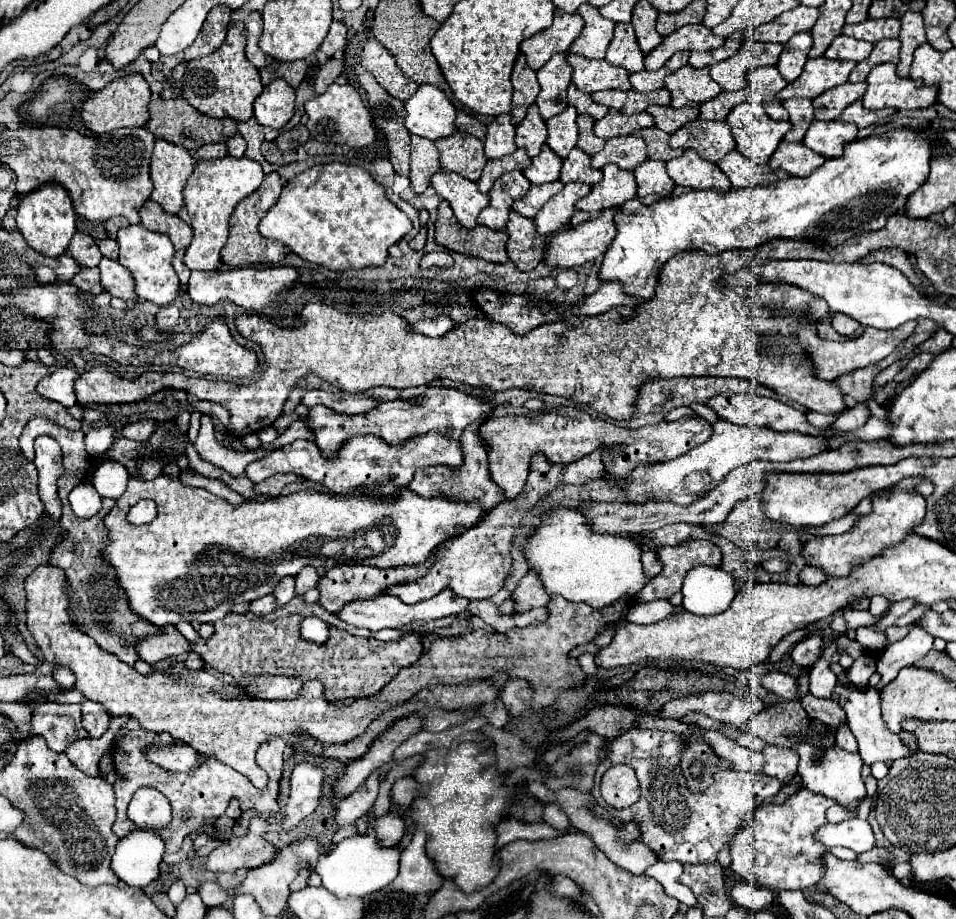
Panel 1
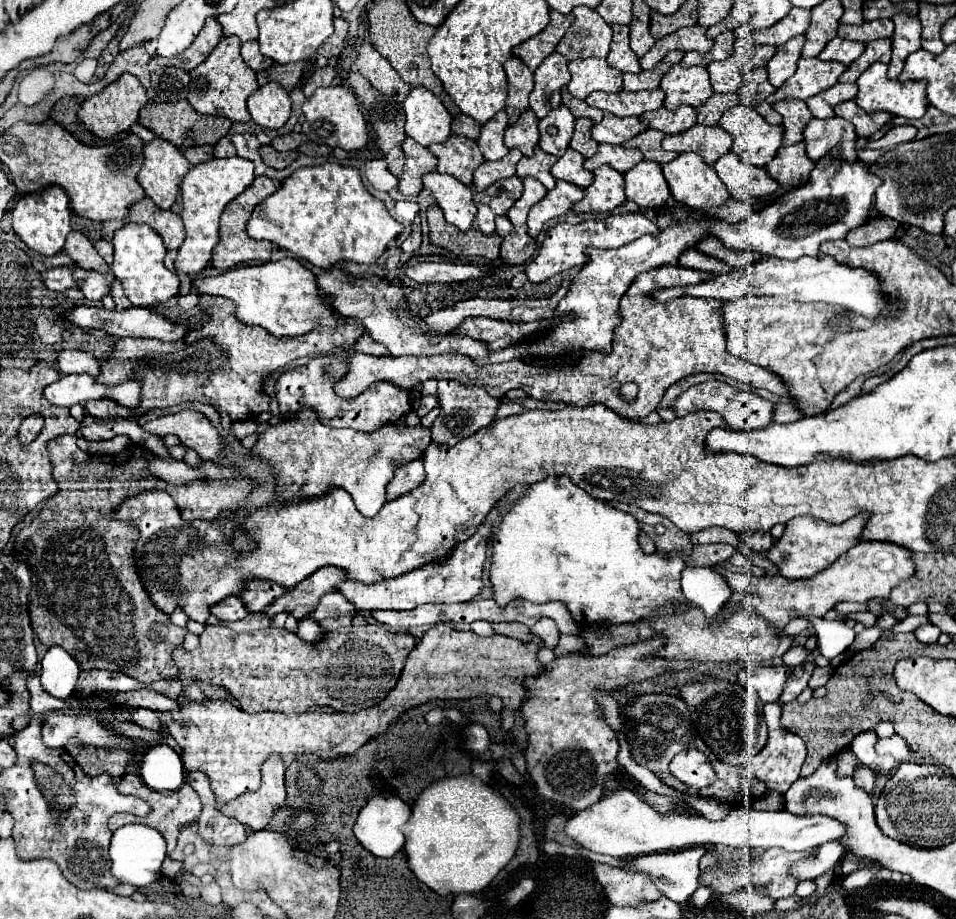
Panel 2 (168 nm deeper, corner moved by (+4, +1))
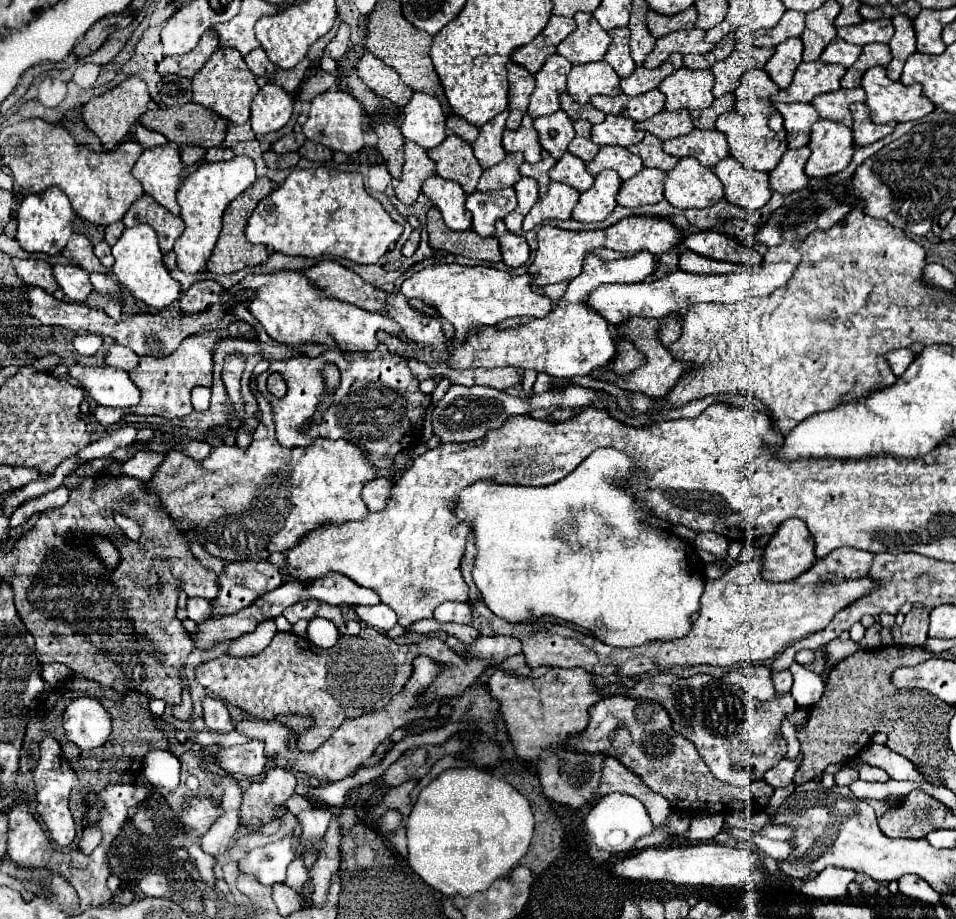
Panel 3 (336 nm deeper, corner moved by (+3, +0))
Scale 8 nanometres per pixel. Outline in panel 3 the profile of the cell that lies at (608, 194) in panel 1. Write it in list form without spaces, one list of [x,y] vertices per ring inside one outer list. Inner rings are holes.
[[[602,170],[590,190],[580,194],[572,218],[578,222],[600,222],[616,208],[616,196],[620,190],[620,176],[614,170]]]

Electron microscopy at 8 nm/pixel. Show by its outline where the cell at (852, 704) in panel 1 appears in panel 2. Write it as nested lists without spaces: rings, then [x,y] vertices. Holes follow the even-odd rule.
[[[895,735],[895,737],[891,737],[891,739],[879,739],[877,751],[879,751],[879,753],[889,753],[889,755],[893,755],[897,761],[911,761],[911,755],[913,755],[913,753],[909,751],[907,743],[905,743],[899,735]]]

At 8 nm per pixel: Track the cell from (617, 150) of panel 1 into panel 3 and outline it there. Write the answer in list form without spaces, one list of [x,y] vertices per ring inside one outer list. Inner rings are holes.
[[[602,146],[600,152],[596,154],[596,158],[592,162],[588,162],[586,166],[592,176],[596,176],[598,172],[602,172],[606,168],[612,168],[618,172],[618,176],[622,180],[628,180],[642,170],[642,160],[640,160],[640,156],[628,152],[622,146]]]

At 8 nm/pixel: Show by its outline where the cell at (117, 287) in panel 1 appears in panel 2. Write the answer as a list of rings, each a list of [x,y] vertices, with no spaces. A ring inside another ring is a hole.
[[[75,267],[73,271],[73,279],[79,285],[79,289],[83,291],[85,299],[89,301],[101,301],[103,295],[107,295],[111,291],[113,285],[113,275],[101,275],[95,271],[81,271],[81,267]]]

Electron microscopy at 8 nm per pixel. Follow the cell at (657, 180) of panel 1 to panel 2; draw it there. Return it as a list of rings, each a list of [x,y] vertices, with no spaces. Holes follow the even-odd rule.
[[[641,161],[625,173],[625,195],[639,207],[661,207],[669,197],[669,185],[663,179],[661,165],[653,161]]]

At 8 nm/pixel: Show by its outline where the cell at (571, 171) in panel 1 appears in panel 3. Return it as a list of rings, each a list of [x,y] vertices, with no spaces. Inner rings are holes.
[[[566,152],[548,174],[550,174],[552,180],[564,182],[564,184],[576,188],[578,192],[584,192],[594,184],[594,176],[588,174],[586,164],[570,152]]]

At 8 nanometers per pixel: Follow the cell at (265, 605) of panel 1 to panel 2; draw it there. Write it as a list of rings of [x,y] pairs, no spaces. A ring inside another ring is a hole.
[[[229,595],[229,597],[221,599],[219,603],[211,605],[209,611],[211,611],[211,615],[215,615],[219,621],[225,621],[225,623],[227,621],[239,621],[239,619],[245,619],[249,615],[249,611],[241,603],[241,599],[235,595]]]

